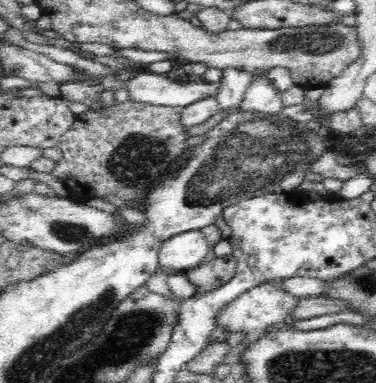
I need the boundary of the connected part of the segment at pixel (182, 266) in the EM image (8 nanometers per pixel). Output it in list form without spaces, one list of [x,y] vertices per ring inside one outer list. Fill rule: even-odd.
[[[191,230],[169,238],[159,250],[159,266],[167,274],[195,269],[209,257],[210,245],[201,230]]]

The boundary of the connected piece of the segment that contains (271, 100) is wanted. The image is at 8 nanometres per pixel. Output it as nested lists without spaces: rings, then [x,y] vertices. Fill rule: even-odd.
[[[256,75],[238,107],[238,113],[257,112],[264,116],[276,116],[283,112],[282,96],[274,87],[270,86],[268,79],[263,75]]]

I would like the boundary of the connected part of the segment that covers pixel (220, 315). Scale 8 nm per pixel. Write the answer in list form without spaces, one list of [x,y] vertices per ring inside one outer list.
[[[264,282],[262,285],[245,290],[220,307],[216,314],[216,328],[224,328],[230,334],[236,334],[236,332],[248,334],[251,330],[264,330],[270,325],[282,323],[296,303],[295,296]]]

